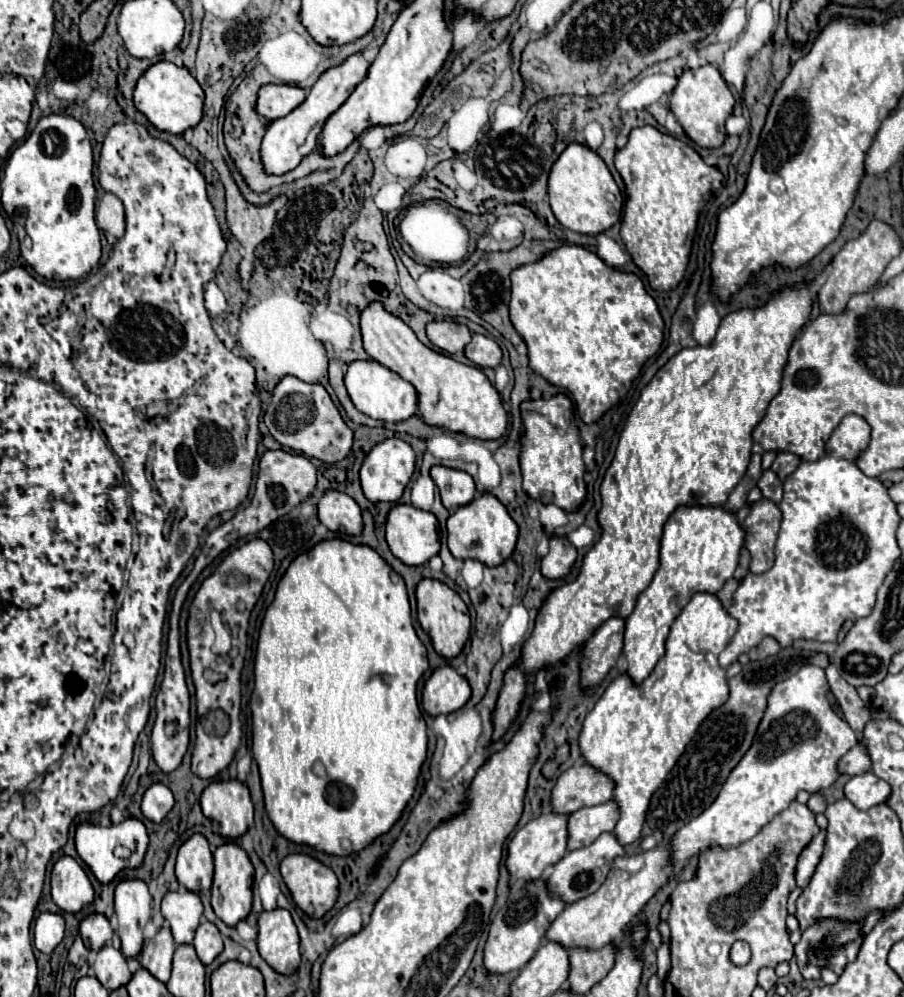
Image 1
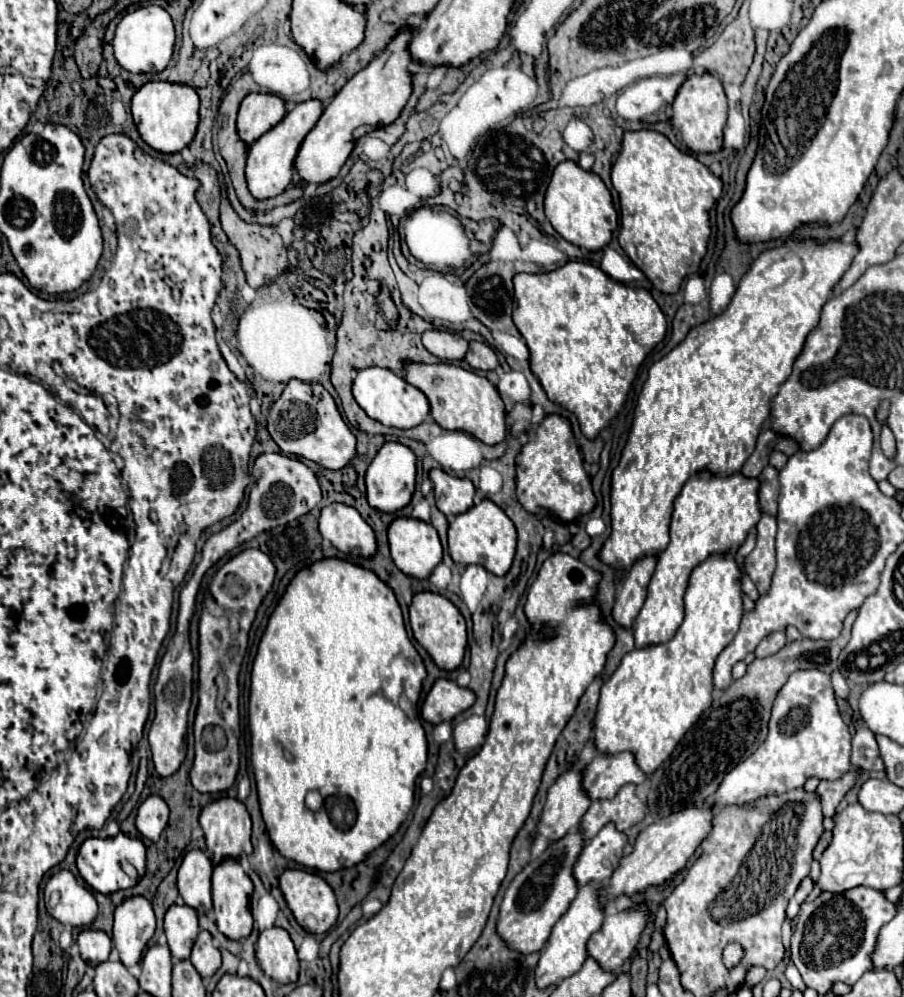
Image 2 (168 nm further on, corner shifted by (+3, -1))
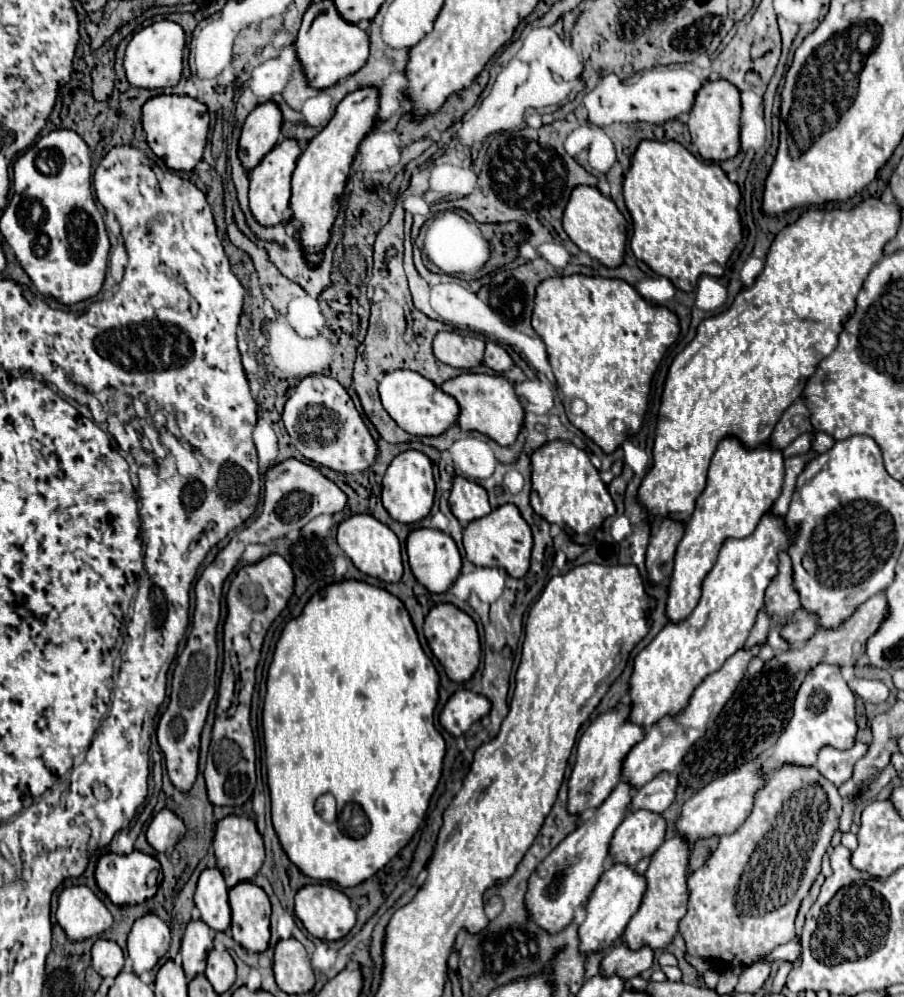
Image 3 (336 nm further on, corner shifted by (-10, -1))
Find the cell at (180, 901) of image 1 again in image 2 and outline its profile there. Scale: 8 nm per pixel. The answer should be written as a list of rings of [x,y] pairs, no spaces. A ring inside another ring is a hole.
[[[172,905],[164,915],[164,933],[174,959],[188,959],[200,931],[198,915],[188,905]]]

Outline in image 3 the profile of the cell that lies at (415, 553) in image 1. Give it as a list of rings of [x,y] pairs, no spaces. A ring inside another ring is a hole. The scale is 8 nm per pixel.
[[[415,529],[407,537],[407,555],[415,579],[431,593],[445,593],[461,573],[461,555],[451,535],[437,529]]]

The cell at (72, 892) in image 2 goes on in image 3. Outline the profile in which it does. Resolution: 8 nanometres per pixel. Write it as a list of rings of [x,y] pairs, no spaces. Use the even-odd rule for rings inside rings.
[[[85,885],[67,887],[59,895],[55,917],[67,939],[73,943],[101,935],[113,925],[113,917],[105,903]]]

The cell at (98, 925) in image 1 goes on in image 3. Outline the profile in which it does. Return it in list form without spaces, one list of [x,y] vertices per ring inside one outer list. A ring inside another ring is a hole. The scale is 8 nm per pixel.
[[[95,941],[93,945],[93,969],[101,977],[117,977],[123,969],[123,951],[115,941]]]

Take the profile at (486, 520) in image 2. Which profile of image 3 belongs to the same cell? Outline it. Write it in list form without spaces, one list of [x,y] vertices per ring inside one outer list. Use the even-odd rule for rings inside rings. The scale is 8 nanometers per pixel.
[[[511,503],[491,511],[487,517],[475,519],[469,523],[469,527],[463,531],[463,547],[467,553],[467,559],[477,567],[501,567],[511,577],[523,577],[529,569],[531,559],[531,547],[533,537],[531,529],[521,517],[519,509]]]

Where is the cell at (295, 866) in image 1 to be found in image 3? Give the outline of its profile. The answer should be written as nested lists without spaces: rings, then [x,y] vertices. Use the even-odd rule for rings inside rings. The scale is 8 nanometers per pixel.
[[[307,885],[295,897],[295,915],[317,939],[343,939],[355,925],[351,901],[329,885]]]

